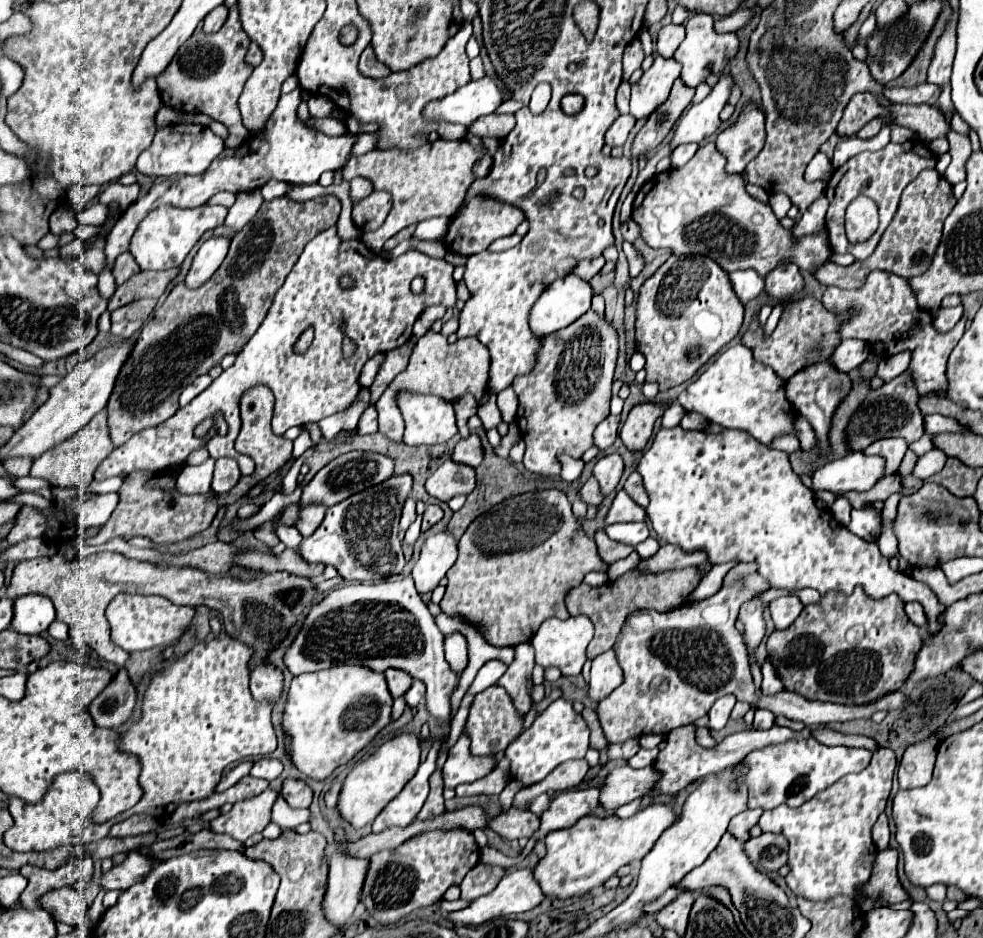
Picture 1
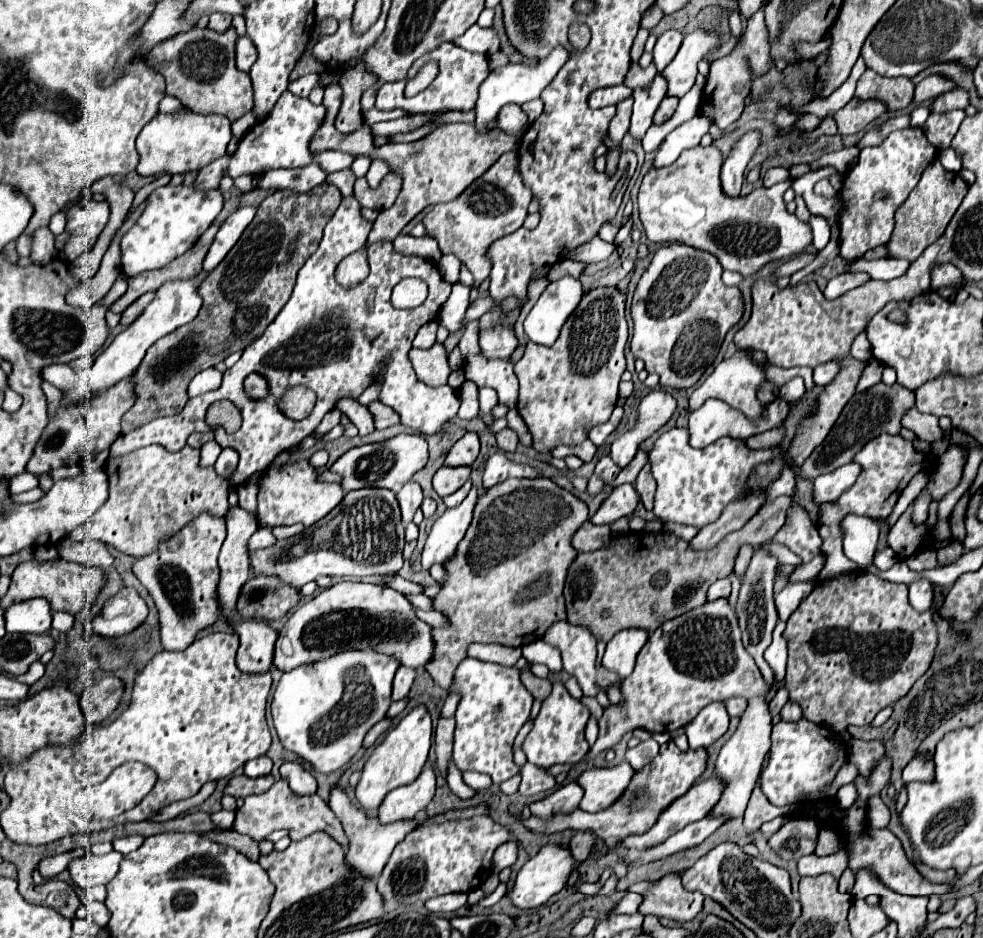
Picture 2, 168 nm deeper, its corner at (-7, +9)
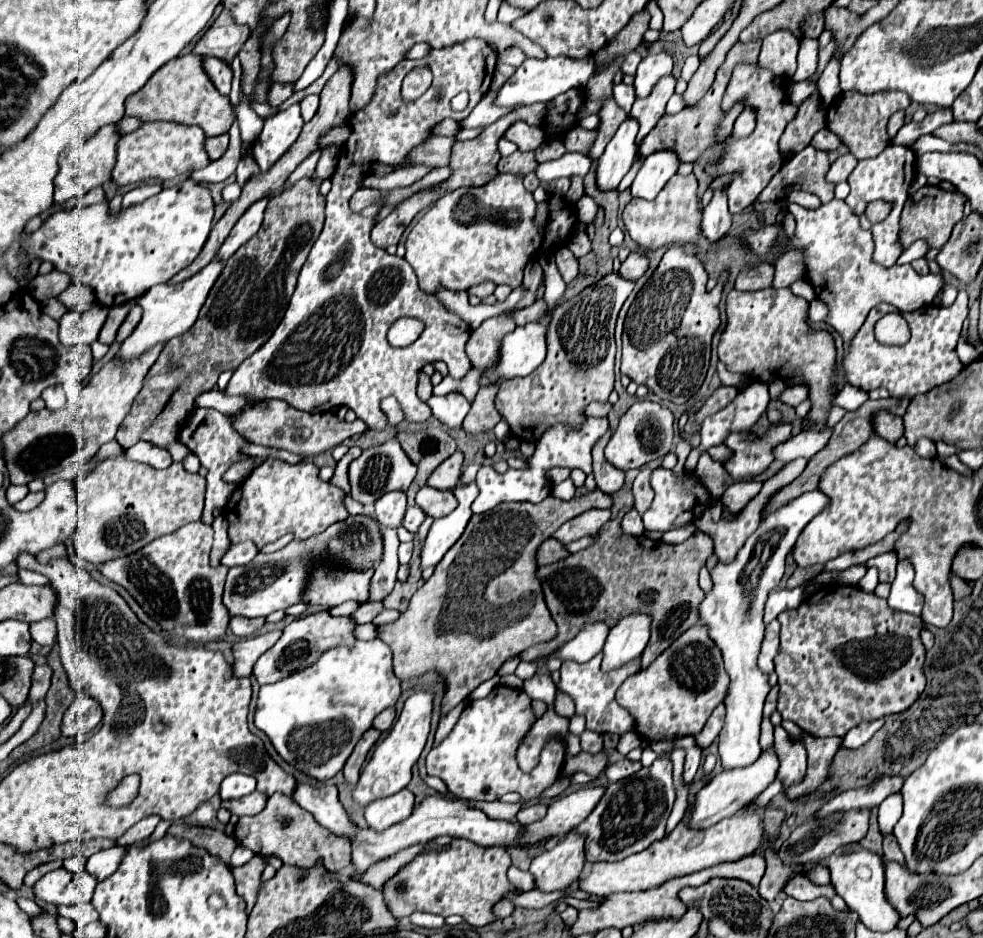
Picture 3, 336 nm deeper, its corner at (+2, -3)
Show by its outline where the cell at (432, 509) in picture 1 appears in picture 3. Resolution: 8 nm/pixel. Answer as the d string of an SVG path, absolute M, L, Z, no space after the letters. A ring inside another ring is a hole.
M412 506L412 508L406 510L406 516L404 516L402 526L404 526L406 530L410 530L410 532L418 532L420 524L424 522L424 518L426 518L426 514L422 512L422 508L420 508L420 506Z

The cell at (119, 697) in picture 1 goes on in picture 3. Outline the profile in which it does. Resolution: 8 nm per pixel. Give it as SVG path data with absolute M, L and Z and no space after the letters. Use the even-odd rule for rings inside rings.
M76 696L74 702L64 712L62 720L62 736L84 736L98 726L102 720L100 702L90 696Z

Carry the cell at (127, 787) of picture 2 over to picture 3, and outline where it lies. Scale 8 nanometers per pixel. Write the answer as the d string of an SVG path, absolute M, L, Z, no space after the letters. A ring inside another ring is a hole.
M130 774L122 778L120 784L108 792L108 796L104 798L104 804L110 808L124 808L134 802L134 798L138 796L138 790L140 790L140 776Z

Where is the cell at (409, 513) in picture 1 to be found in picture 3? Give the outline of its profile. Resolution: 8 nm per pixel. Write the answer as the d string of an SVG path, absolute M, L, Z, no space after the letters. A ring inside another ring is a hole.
M388 492L374 504L374 518L388 528L398 528L406 514L406 494Z

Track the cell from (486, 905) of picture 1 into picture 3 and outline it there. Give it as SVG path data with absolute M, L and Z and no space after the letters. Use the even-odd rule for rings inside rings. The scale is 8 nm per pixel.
M570 832L556 844L556 848L538 854L532 860L530 874L534 876L534 890L556 892L568 888L584 866L584 836Z

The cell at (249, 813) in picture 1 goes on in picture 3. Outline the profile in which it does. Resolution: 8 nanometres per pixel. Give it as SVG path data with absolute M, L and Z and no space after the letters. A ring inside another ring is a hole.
M272 794L266 808L256 816L242 816L234 828L234 836L240 846L254 850L260 856L278 856L284 864L308 864L312 866L322 858L328 872L340 872L350 866L350 844L344 836L336 836L320 826L310 812L300 808L284 794Z

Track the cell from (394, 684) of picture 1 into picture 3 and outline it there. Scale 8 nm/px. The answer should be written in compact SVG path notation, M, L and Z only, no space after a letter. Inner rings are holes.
M394 706L386 708L384 712L380 712L380 714L374 718L374 728L378 728L380 732L388 730L388 728L392 726L392 722L394 722L394 716L396 716L396 708L394 708Z

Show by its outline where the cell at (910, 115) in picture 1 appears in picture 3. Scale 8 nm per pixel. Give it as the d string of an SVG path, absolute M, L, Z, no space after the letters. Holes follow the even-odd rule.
M822 128L820 132L816 132L814 134L814 138L812 138L812 142L810 142L814 148L820 148L820 150L836 150L836 148L840 148L840 144L842 144L842 140L832 132L832 130L828 130L828 128Z

